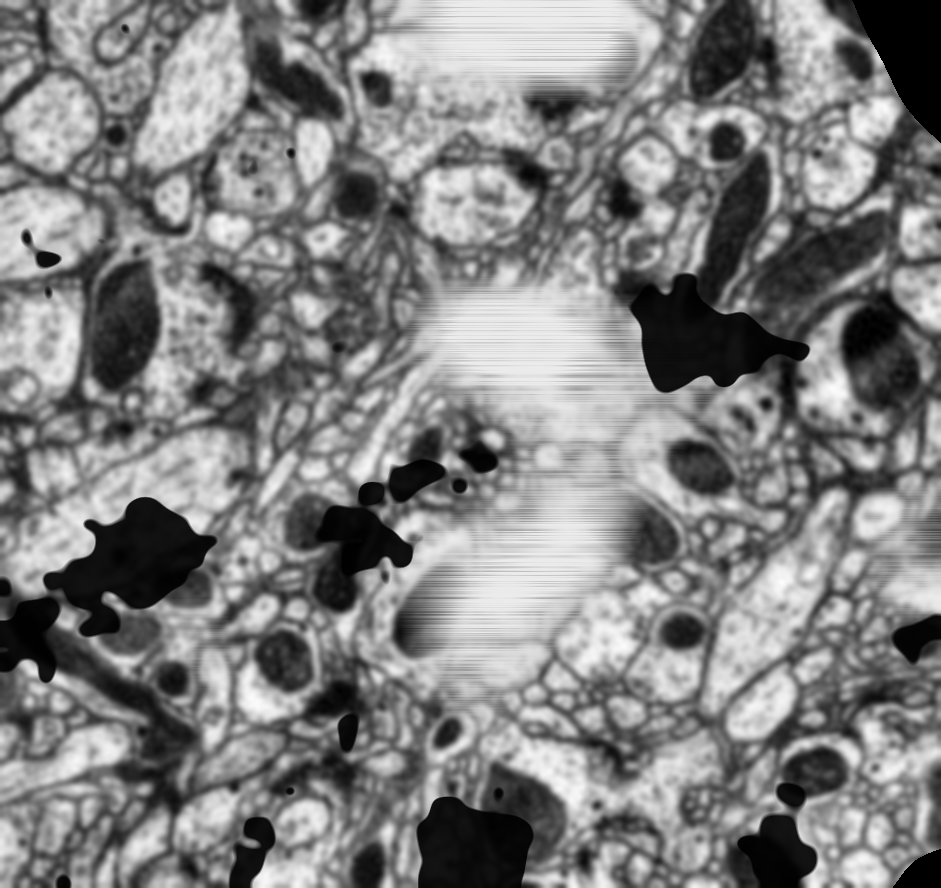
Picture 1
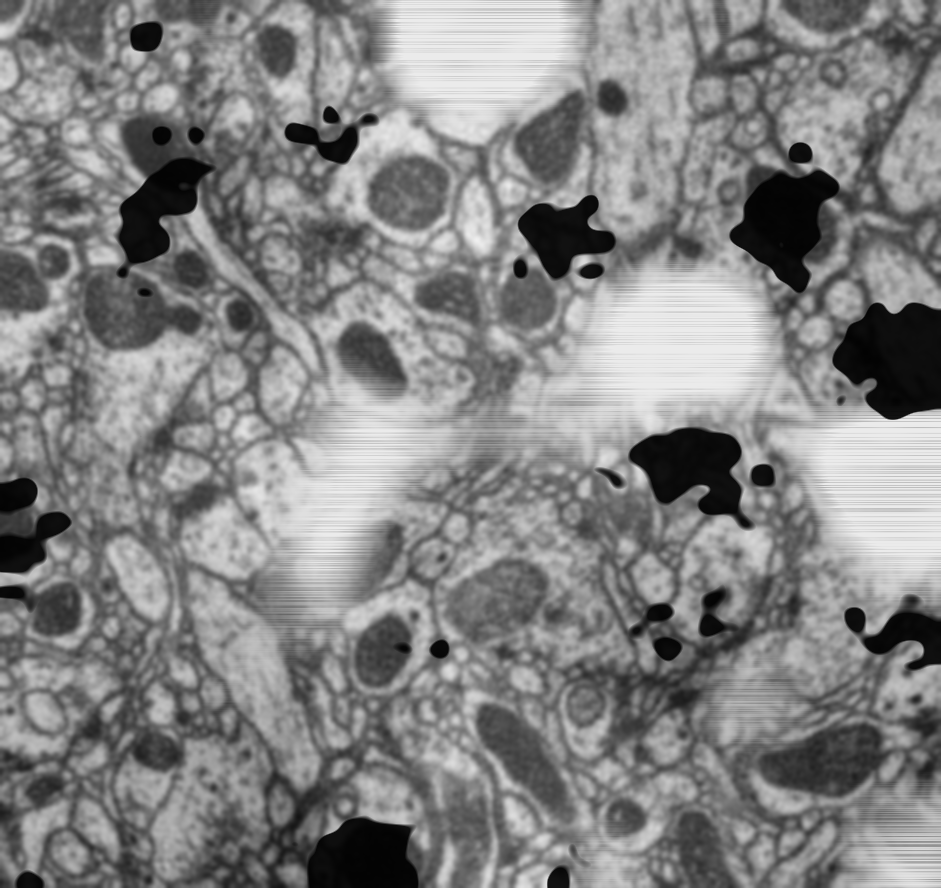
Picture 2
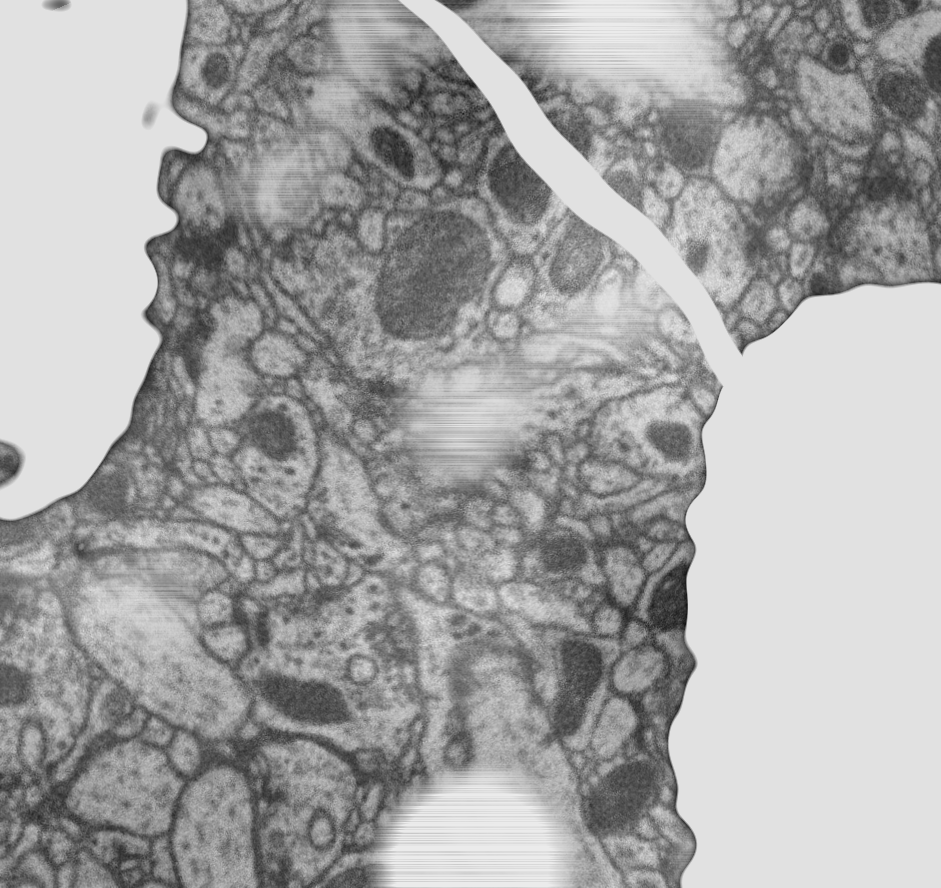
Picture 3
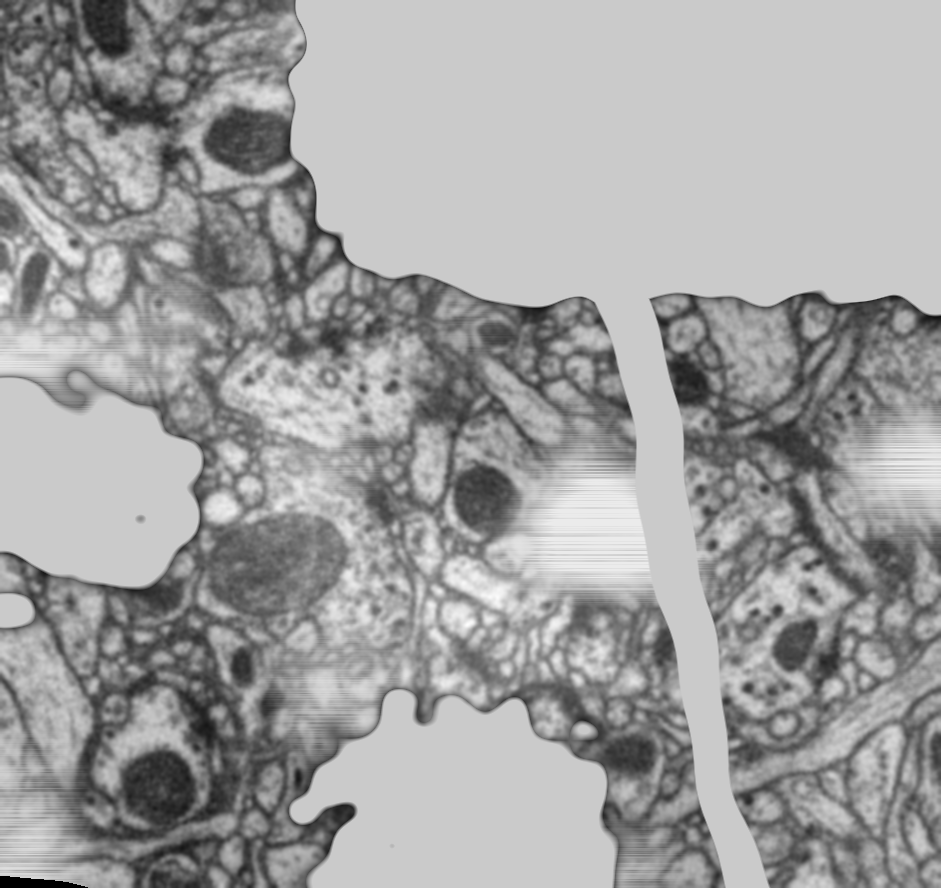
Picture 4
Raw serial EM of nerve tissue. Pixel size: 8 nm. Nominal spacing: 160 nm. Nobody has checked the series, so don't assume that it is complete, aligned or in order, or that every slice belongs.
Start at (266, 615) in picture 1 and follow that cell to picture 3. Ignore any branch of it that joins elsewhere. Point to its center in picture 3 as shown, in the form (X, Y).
(625, 580)

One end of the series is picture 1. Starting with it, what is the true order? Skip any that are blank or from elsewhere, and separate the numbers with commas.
1, 2, 3, 4

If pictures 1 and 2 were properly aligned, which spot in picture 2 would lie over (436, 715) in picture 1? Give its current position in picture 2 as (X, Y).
(266, 300)

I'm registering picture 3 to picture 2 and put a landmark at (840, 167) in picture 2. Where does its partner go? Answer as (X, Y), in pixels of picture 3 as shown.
(280, 761)

